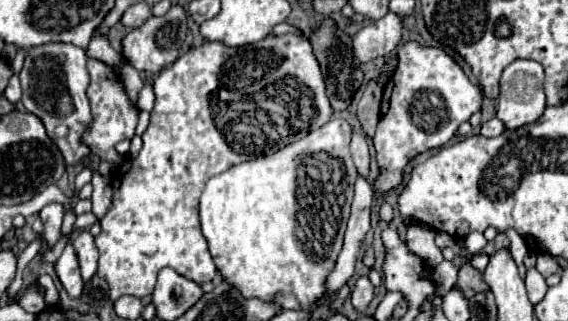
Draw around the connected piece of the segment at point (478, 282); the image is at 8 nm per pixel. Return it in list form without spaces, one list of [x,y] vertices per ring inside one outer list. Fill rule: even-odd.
[[[465,261],[461,265],[459,279],[457,279],[457,287],[461,287],[467,297],[471,297],[471,295],[475,295],[479,291],[489,291],[487,283],[483,283],[483,273],[477,271],[469,261]]]

